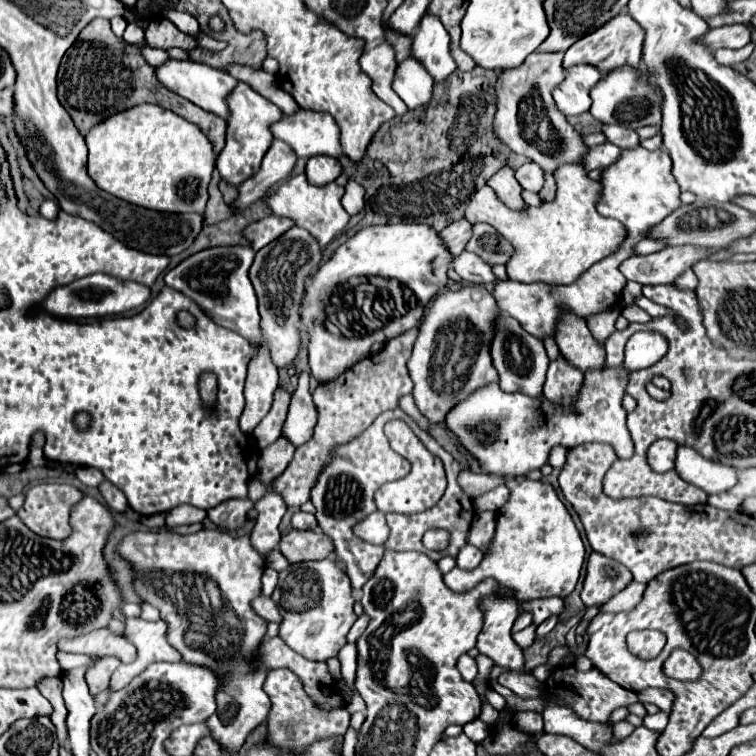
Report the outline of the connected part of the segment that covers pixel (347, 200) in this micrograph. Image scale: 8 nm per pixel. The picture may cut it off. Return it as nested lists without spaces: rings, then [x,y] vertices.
[[[348,182],[346,184],[346,194],[342,198],[342,206],[346,208],[346,212],[350,216],[354,216],[356,212],[360,212],[364,208],[364,186],[358,184],[358,182]]]

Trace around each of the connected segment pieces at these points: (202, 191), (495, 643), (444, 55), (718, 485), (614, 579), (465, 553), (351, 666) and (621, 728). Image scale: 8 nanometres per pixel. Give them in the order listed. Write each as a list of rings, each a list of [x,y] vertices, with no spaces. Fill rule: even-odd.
[[[142,104],[110,116],[86,136],[88,174],[96,186],[130,204],[180,214],[202,214],[216,154],[206,134],[182,116],[156,104]]]
[[[488,596],[482,602],[482,610],[486,614],[484,628],[478,636],[476,648],[480,654],[494,658],[494,662],[502,670],[510,672],[526,672],[522,650],[512,640],[512,624],[518,616],[518,604],[506,596]]]
[[[426,14],[416,28],[412,56],[426,68],[434,84],[444,82],[456,70],[448,44],[450,44],[450,36],[442,26],[442,22],[436,16]]]
[[[690,446],[676,448],[676,472],[686,478],[686,482],[702,488],[706,494],[730,490],[736,484],[738,476],[736,468],[702,458]]]
[[[598,552],[588,558],[588,572],[582,590],[582,602],[586,606],[606,604],[614,594],[624,590],[632,582],[630,570],[620,562],[614,562]]]
[[[466,544],[456,558],[456,566],[462,570],[474,570],[482,562],[482,558],[484,558],[484,554],[476,546]]]
[[[346,644],[340,650],[338,660],[342,664],[342,680],[347,682],[348,686],[353,687],[358,667],[358,650],[356,650],[356,644]]]
[[[621,721],[614,724],[613,734],[614,740],[623,740],[628,737],[633,731],[635,727],[627,721]]]

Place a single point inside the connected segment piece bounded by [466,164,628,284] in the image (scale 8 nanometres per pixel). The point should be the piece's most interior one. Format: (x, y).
(556, 243)

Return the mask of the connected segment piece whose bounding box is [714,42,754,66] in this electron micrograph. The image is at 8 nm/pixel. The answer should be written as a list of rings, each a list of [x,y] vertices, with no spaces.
[[[750,42],[746,48],[738,48],[738,50],[728,50],[728,48],[720,48],[714,52],[714,58],[718,64],[724,64],[724,66],[732,66],[732,64],[738,64],[738,62],[744,62],[754,50],[754,42]]]

